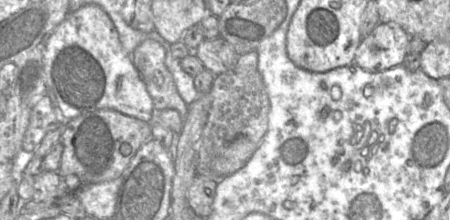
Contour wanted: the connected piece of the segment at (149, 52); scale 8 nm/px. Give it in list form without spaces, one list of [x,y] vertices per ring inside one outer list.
[[[147,39],[131,54],[132,62],[151,96],[155,112],[171,108],[185,118],[188,106],[179,95],[173,76],[165,65],[166,51],[156,40]]]

